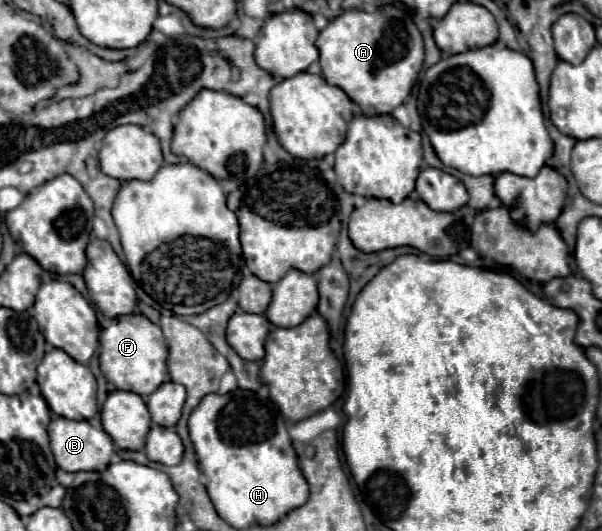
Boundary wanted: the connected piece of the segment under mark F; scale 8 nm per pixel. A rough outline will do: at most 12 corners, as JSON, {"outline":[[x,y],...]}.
{"outline":[[142,314],[100,332],[100,370],[152,394],[168,376],[160,326]]}

